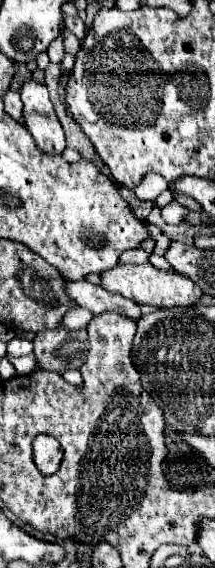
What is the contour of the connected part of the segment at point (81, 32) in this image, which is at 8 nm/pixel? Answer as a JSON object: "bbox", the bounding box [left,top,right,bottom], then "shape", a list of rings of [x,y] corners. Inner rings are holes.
{"bbox":[64,17,86,40],"shape":[[[64,17],[65,29],[71,33],[73,33],[79,40],[83,40],[86,32],[85,32],[85,24],[84,21],[76,17]]]}

